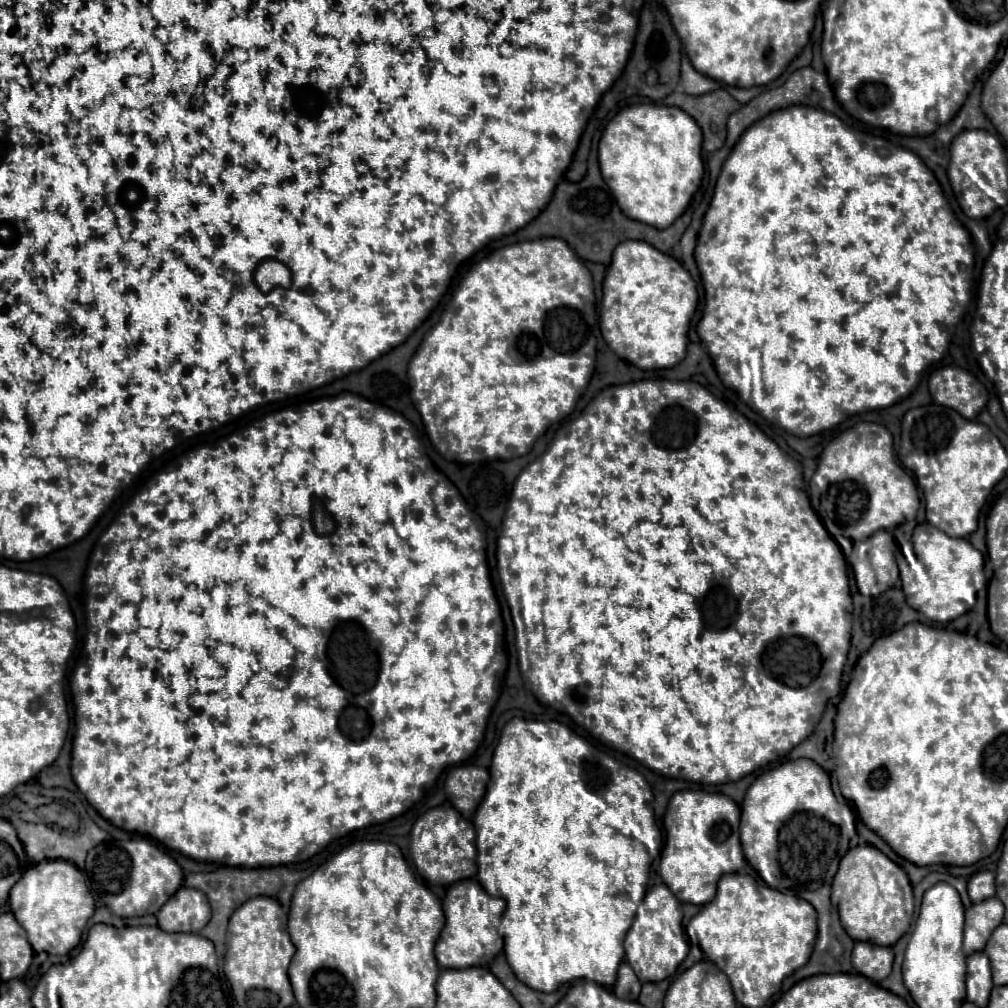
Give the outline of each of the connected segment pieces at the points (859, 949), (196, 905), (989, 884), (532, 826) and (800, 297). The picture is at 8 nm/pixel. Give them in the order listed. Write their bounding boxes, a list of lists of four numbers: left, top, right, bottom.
[[853,942,893,982],[159,886,211,932],[967,870,995,902],[473,718,662,992],[695,106,975,438]]

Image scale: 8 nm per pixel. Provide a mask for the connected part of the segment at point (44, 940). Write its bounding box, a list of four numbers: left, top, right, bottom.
[9,860,95,954]

